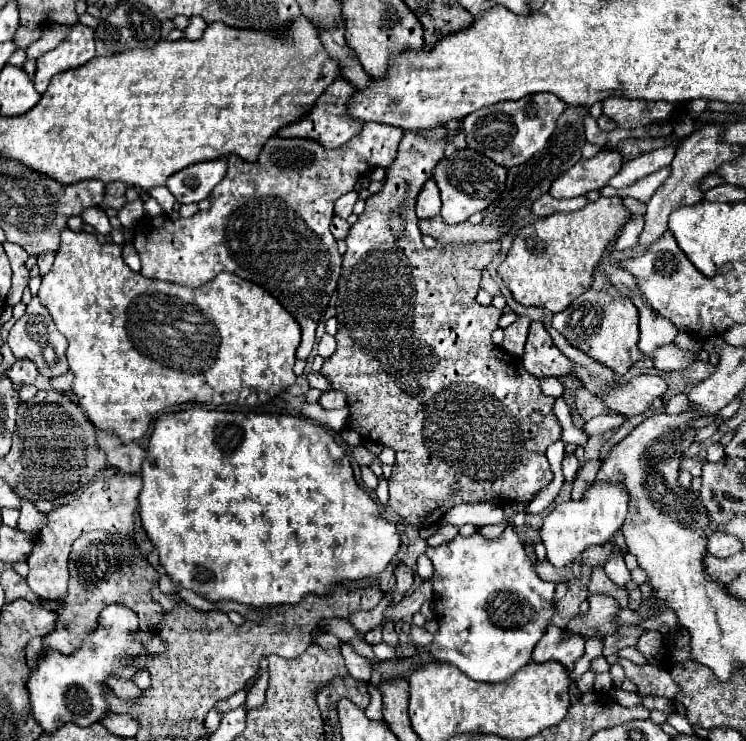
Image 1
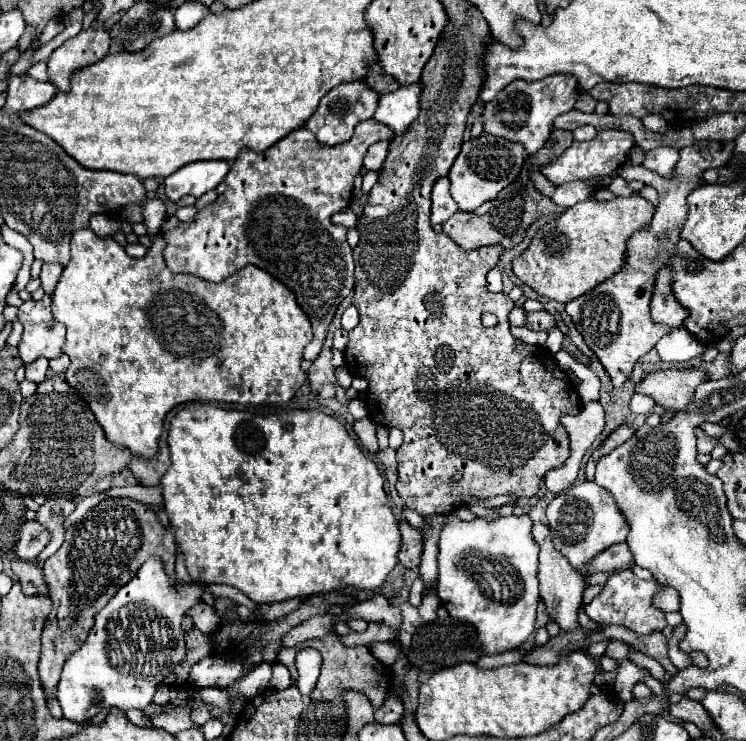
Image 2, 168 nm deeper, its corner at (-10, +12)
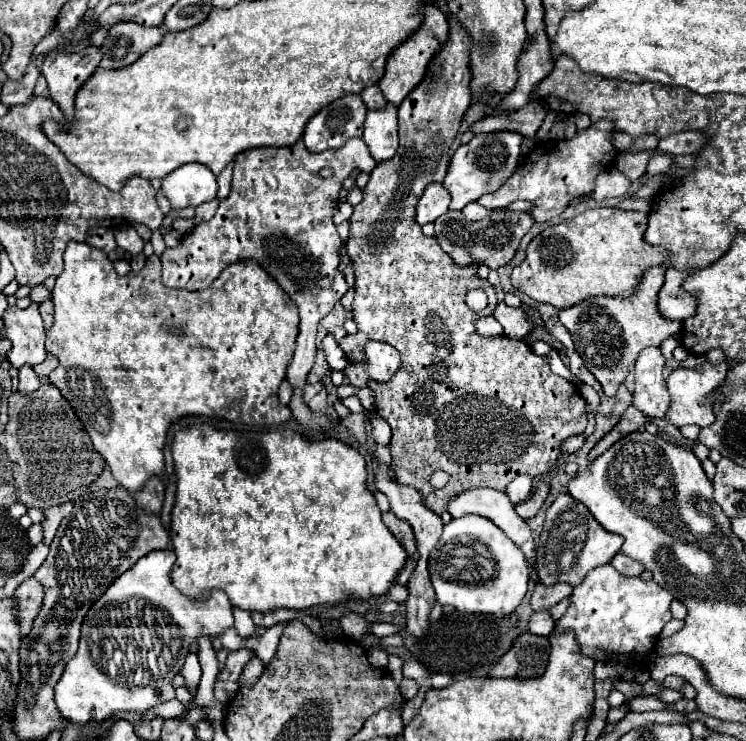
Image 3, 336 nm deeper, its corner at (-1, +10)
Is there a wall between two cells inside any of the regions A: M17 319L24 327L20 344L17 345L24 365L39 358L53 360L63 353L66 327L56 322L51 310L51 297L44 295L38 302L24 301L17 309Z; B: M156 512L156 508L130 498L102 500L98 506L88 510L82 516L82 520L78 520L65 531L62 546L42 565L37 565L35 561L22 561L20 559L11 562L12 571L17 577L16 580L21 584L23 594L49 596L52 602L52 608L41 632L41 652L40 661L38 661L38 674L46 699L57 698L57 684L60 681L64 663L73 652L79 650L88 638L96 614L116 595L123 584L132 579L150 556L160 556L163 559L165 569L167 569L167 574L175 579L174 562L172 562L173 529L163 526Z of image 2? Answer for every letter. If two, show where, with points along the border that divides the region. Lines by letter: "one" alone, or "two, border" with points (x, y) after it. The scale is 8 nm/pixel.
A: one
B: two, border (40, 566), (45, 581), (49, 595)

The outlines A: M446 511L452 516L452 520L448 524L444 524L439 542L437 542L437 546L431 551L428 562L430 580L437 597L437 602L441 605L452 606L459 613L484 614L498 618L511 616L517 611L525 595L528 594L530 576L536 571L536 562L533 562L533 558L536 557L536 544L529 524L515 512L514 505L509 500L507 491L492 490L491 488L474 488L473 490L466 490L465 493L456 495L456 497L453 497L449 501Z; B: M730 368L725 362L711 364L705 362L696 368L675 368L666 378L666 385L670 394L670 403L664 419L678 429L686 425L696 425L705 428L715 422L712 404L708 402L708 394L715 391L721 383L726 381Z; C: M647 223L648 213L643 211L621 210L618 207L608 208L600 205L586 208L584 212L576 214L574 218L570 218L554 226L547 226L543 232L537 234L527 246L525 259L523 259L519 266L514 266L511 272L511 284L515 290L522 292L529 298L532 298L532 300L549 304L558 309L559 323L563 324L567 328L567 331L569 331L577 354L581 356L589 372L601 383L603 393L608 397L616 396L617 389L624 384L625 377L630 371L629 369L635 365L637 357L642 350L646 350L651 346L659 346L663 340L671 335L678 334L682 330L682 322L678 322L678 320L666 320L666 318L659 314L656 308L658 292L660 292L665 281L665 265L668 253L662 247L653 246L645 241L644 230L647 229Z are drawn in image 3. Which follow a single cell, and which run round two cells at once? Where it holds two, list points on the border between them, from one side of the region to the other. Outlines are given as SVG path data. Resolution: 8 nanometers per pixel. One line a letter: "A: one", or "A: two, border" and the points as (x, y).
A: two, border (452, 518), (464, 514), (477, 514), (489, 519), (522, 552), (531, 573)
B: one
C: two, border (664, 266), (647, 268), (629, 296), (590, 295), (569, 307), (558, 309)

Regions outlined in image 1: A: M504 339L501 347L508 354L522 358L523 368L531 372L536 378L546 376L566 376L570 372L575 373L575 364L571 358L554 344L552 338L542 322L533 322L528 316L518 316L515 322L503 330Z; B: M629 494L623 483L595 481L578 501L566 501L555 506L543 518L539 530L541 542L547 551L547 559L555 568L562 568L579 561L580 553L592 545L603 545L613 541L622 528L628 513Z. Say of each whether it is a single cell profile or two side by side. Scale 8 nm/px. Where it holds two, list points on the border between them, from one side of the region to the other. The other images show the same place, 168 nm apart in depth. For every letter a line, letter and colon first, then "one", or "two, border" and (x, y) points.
A: two, border (532, 321), (527, 331), (521, 357)
B: one

